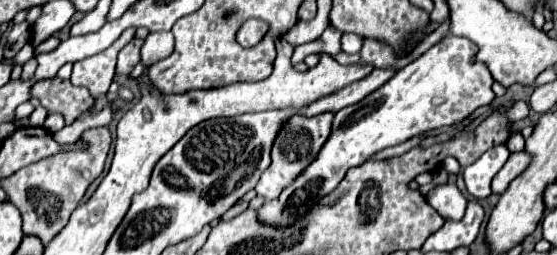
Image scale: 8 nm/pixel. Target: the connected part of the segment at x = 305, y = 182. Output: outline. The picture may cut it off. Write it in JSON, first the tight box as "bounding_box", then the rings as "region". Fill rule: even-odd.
{"bounding_box":[257,35,495,227],"region":[[[447,35],[419,59],[399,69],[391,81],[365,97],[365,101],[337,111],[331,135],[315,161],[305,167],[277,199],[263,203],[257,211],[257,219],[271,227],[291,227],[295,221],[303,219],[305,213],[309,213],[311,205],[343,181],[349,167],[365,163],[381,149],[405,143],[423,131],[461,121],[475,109],[489,105],[495,99],[491,89],[493,79],[487,65],[475,61],[475,55],[477,47],[469,39]]]}

